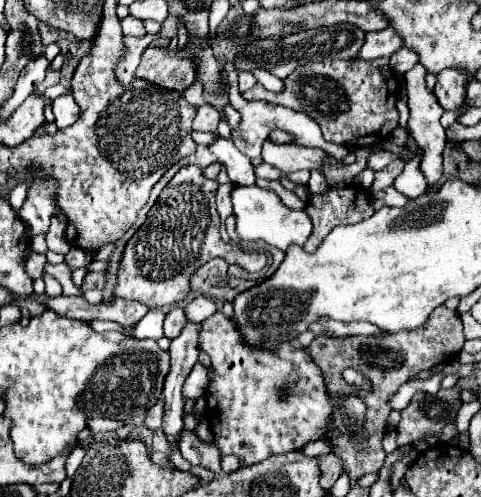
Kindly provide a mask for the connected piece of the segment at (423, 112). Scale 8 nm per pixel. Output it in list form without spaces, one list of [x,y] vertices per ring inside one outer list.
[[[417,64],[413,70],[409,70],[409,72],[405,74],[405,80],[407,80],[407,96],[409,96],[409,112],[411,112],[409,122],[407,122],[407,128],[411,130],[415,142],[417,142],[417,144],[423,148],[423,152],[425,152],[425,154],[423,154],[423,160],[421,160],[421,172],[425,174],[427,184],[433,186],[433,184],[441,178],[441,174],[443,174],[443,168],[441,168],[441,162],[443,162],[441,152],[443,152],[443,146],[445,146],[447,138],[445,138],[443,126],[439,124],[439,118],[441,118],[441,114],[443,114],[443,108],[439,106],[439,102],[435,100],[435,96],[427,90],[427,86],[425,86],[425,76],[427,76],[427,70],[423,68],[423,64]]]

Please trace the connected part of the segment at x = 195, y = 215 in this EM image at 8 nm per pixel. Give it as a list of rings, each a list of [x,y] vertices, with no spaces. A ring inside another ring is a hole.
[[[185,164],[165,186],[155,206],[149,210],[145,224],[127,242],[121,258],[119,282],[115,294],[125,300],[137,300],[149,308],[177,304],[189,294],[189,278],[213,258],[239,264],[247,272],[259,272],[267,258],[263,252],[243,252],[235,244],[227,244],[219,236],[219,214],[215,208],[217,182],[207,180],[195,164]]]

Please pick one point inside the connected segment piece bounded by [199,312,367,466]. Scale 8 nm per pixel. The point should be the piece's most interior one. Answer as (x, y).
(262, 402)

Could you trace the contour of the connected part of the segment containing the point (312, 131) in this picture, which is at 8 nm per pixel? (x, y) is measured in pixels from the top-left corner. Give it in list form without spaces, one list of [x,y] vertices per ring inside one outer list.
[[[227,61],[224,68],[228,73],[228,80],[230,82],[229,102],[231,102],[231,106],[241,114],[239,126],[231,130],[231,140],[233,140],[235,148],[237,148],[239,152],[243,152],[243,154],[249,156],[249,158],[259,158],[259,156],[261,156],[261,144],[265,142],[265,138],[269,136],[269,132],[271,132],[273,128],[281,128],[281,130],[287,130],[287,132],[291,132],[291,134],[295,136],[295,144],[313,146],[313,148],[323,148],[323,150],[327,150],[331,156],[335,156],[335,158],[339,158],[339,160],[349,154],[347,146],[325,142],[323,136],[321,136],[319,124],[317,124],[313,118],[309,118],[305,112],[295,112],[295,110],[291,110],[291,108],[273,106],[273,104],[267,104],[267,102],[249,102],[249,100],[243,100],[243,96],[241,96],[238,91],[238,77],[234,65]]]

